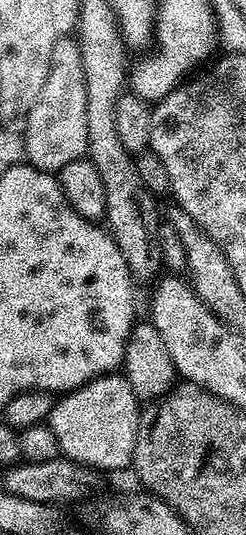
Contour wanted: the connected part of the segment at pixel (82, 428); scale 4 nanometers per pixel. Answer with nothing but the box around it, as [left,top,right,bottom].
[46,373,141,472]

